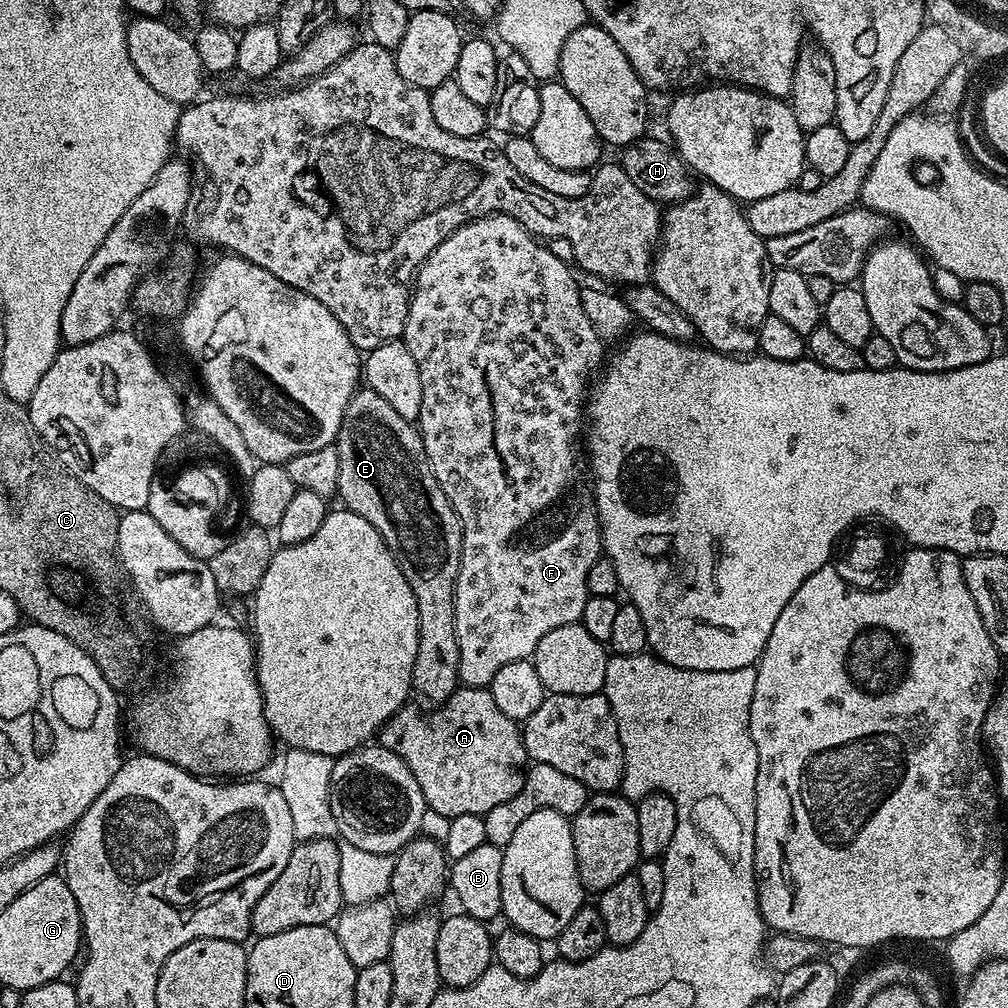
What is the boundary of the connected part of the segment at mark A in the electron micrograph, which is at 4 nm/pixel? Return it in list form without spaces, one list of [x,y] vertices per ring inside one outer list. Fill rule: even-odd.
[[[457,687],[445,704],[433,707],[425,716],[412,707],[401,708],[384,723],[378,744],[398,753],[406,762],[418,786],[422,786],[429,813],[437,812],[443,818],[458,814],[483,816],[501,802],[510,802],[522,790],[529,763],[524,737],[517,721],[498,710],[488,688]]]

